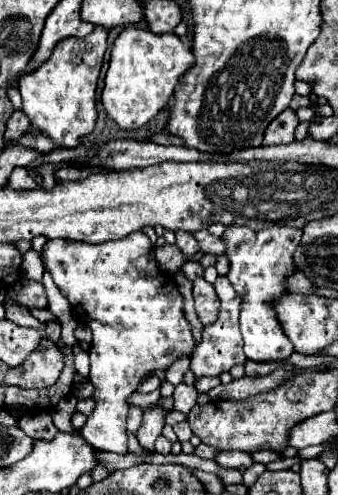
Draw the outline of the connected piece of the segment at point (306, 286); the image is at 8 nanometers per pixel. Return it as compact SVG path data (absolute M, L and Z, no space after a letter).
M296 270L296 272L292 272L292 276L288 276L286 278L286 290L288 292L302 292L302 294L312 294L312 288L314 288L314 284L300 272L300 270Z

